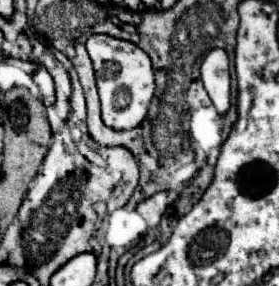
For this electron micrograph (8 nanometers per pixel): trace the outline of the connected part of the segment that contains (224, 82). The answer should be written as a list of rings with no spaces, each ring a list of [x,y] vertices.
[[[212,49],[204,57],[200,77],[214,107],[220,113],[224,113],[230,107],[230,73],[228,73],[228,55],[224,49]]]

